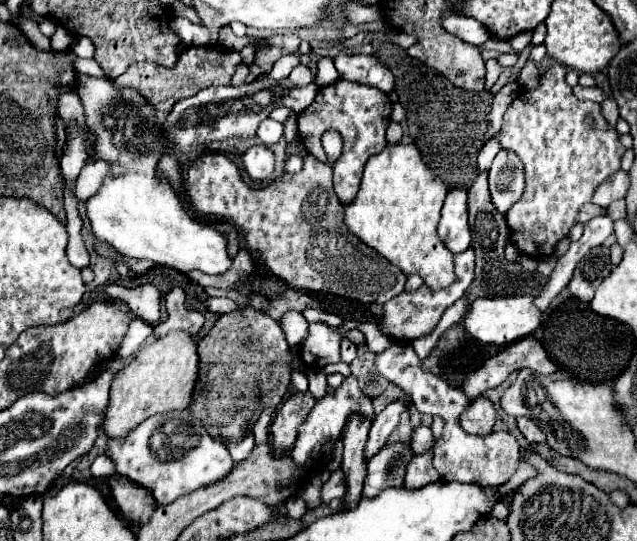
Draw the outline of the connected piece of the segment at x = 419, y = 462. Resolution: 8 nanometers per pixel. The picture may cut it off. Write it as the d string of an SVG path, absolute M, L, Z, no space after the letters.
M428 451L428 455L416 455L410 461L410 467L406 467L406 481L404 485L414 491L420 487L426 487L430 483L440 481L438 471L432 467L432 453Z

